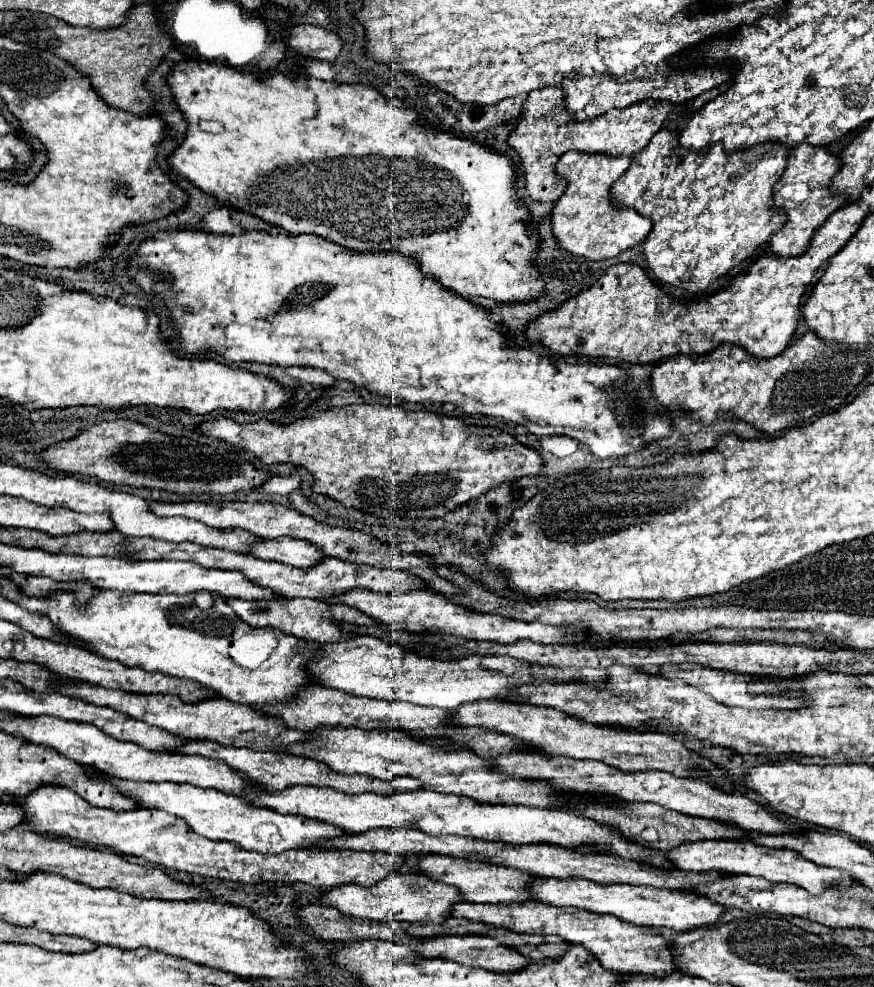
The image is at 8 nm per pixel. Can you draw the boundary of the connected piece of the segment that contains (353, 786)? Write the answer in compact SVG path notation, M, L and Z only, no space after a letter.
M191 740L189 744L185 744L181 750L181 754L199 754L205 758L213 758L213 760L223 760L227 762L233 770L243 772L247 778L257 780L261 786L269 786L269 792L277 792L277 790L285 790L289 786L317 786L317 788L333 788L337 792L343 794L361 794L361 792L375 792L375 794L395 794L395 792L411 792L411 790L419 790L423 788L423 782L413 780L413 778L395 778L391 782L385 780L375 780L369 776L347 776L347 774L339 774L335 770L331 770L327 764L313 760L313 758L305 758L305 756L295 756L295 754L287 754L287 752L255 752L255 750L247 750L247 748L235 748L235 746L221 746L217 742L205 742L205 740Z

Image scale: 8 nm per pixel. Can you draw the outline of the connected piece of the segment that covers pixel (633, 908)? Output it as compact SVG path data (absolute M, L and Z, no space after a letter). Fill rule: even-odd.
M541 878L541 882L533 886L533 896L535 900L545 904L575 906L595 914L611 914L637 926L671 928L675 932L689 932L695 928L715 926L721 922L727 910L725 906L711 902L709 898L697 894L695 890L659 890L653 886L621 886L621 884L597 886L595 882L581 882L581 880L561 882L557 878Z

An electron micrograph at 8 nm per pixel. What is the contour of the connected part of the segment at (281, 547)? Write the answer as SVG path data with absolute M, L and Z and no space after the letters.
M277 538L277 540L263 540L253 544L253 556L261 560L275 560L289 566L297 566L309 570L317 566L325 554L319 546L313 546L307 540L293 540L293 538Z

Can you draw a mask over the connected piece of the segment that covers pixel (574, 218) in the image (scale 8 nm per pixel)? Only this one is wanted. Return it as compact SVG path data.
M569 150L561 156L557 164L557 174L567 178L569 186L551 214L553 232L561 250L585 256L589 260L605 260L641 244L647 238L653 222L633 208L619 208L617 204L613 204L611 198L613 182L625 172L629 164L629 156L585 154L577 150Z

